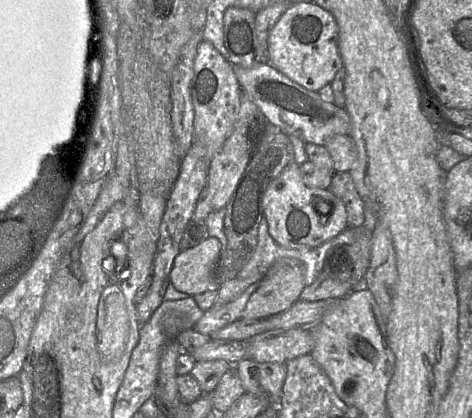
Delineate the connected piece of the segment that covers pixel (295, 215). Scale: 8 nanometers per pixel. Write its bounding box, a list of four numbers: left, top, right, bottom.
[263,161,348,248]

